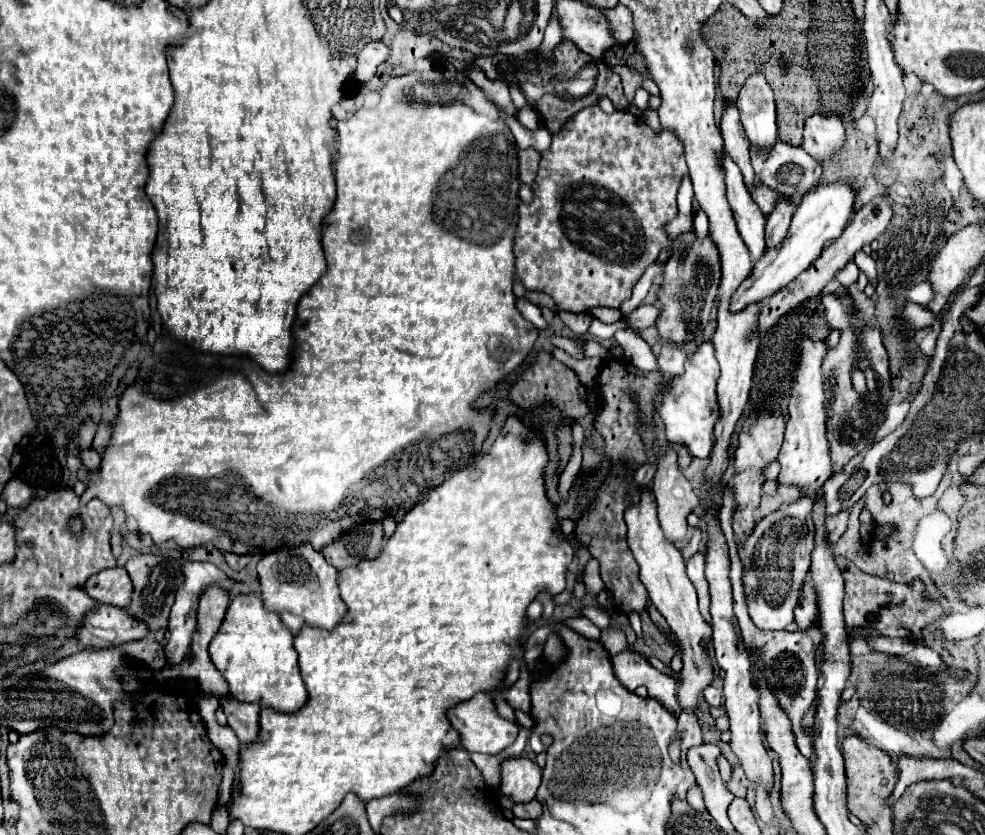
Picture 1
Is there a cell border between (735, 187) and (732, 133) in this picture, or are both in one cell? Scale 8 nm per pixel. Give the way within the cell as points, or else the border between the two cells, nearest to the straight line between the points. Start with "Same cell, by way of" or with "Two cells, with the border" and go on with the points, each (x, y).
Two cells, with the border (724, 149), (726, 149), (727, 155), (730, 155), (731, 159), (740, 167), (744, 182), (746, 183), (746, 186), (749, 189)

